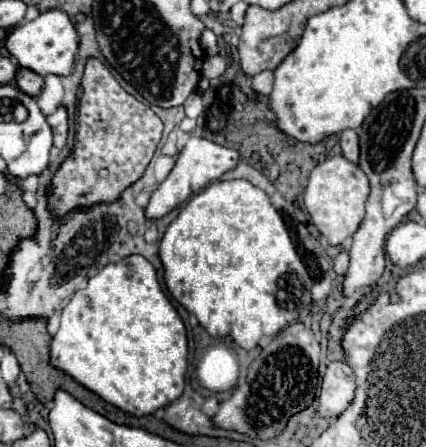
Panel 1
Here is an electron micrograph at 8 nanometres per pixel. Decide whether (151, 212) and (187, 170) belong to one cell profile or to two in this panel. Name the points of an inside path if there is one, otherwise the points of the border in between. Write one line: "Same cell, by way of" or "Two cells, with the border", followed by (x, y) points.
Same cell, by way of (185, 175)

